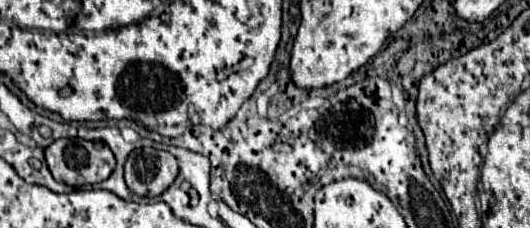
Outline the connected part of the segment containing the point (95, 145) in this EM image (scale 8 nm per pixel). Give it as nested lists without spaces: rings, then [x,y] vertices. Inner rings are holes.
[[[59,138],[51,146],[45,148],[45,160],[47,166],[57,182],[65,182],[69,186],[85,186],[85,184],[97,184],[109,178],[109,174],[115,168],[113,152],[105,142],[91,142],[91,140],[79,140],[79,138]]]

